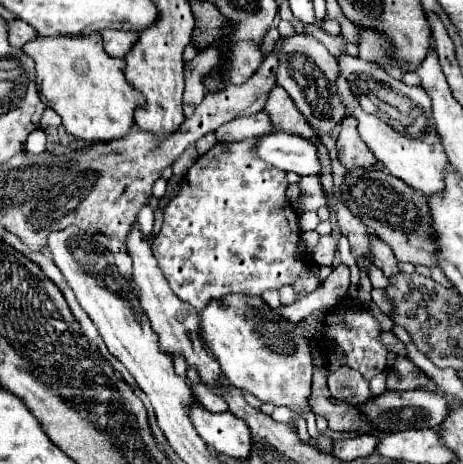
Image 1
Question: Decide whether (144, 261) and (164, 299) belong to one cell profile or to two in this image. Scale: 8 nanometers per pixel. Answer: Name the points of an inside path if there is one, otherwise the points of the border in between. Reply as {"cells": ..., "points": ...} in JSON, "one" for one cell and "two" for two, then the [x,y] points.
{"cells":"one","points":[[154,279]]}

